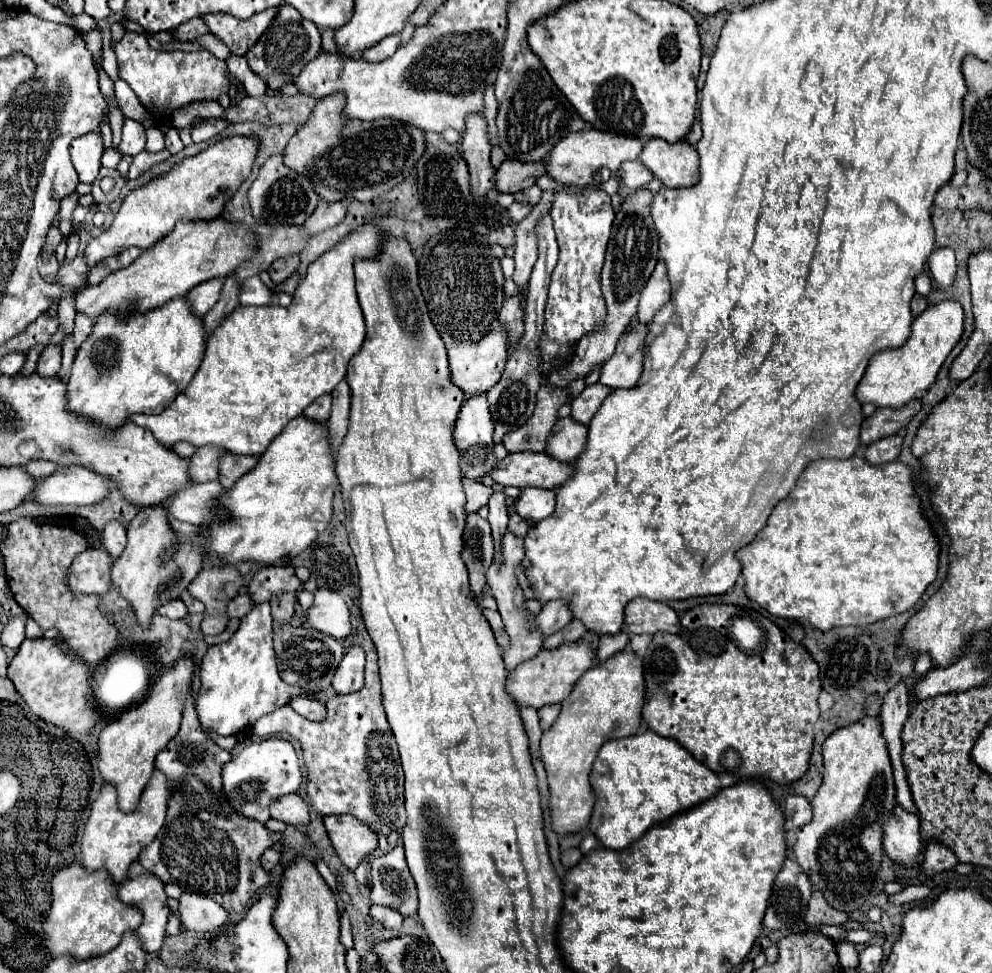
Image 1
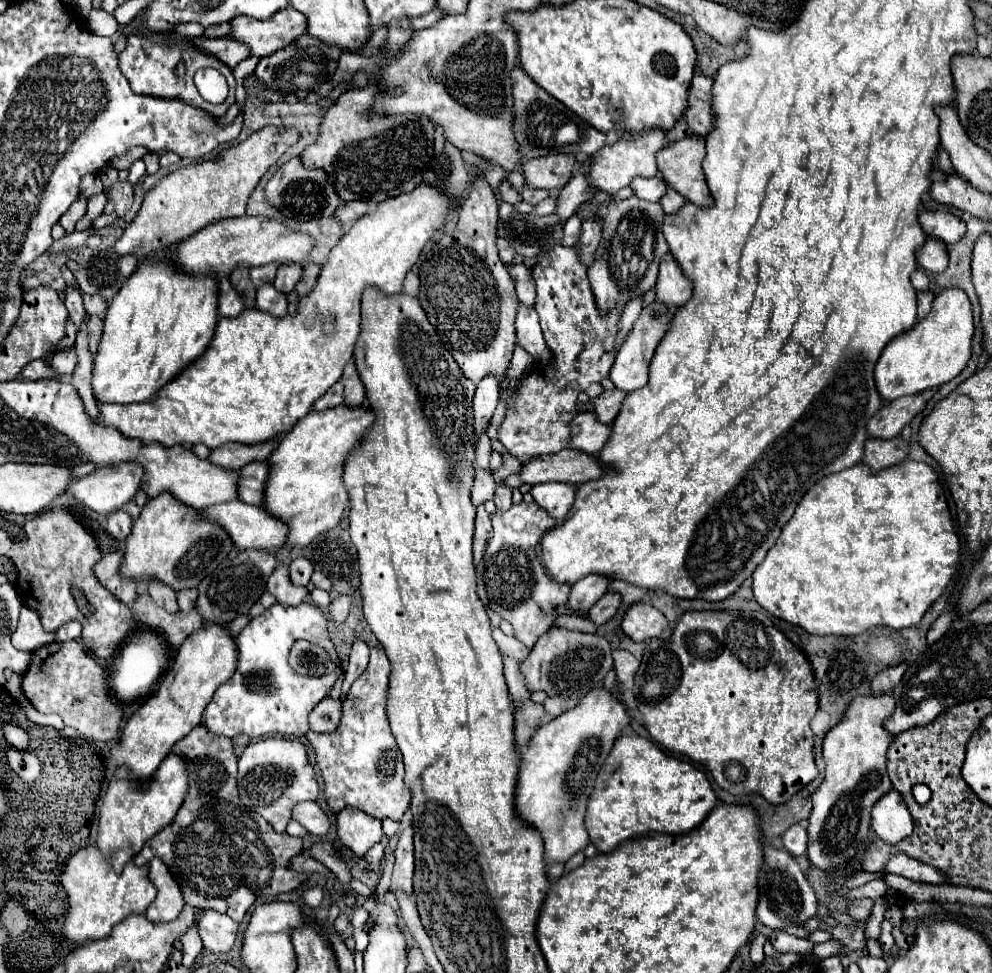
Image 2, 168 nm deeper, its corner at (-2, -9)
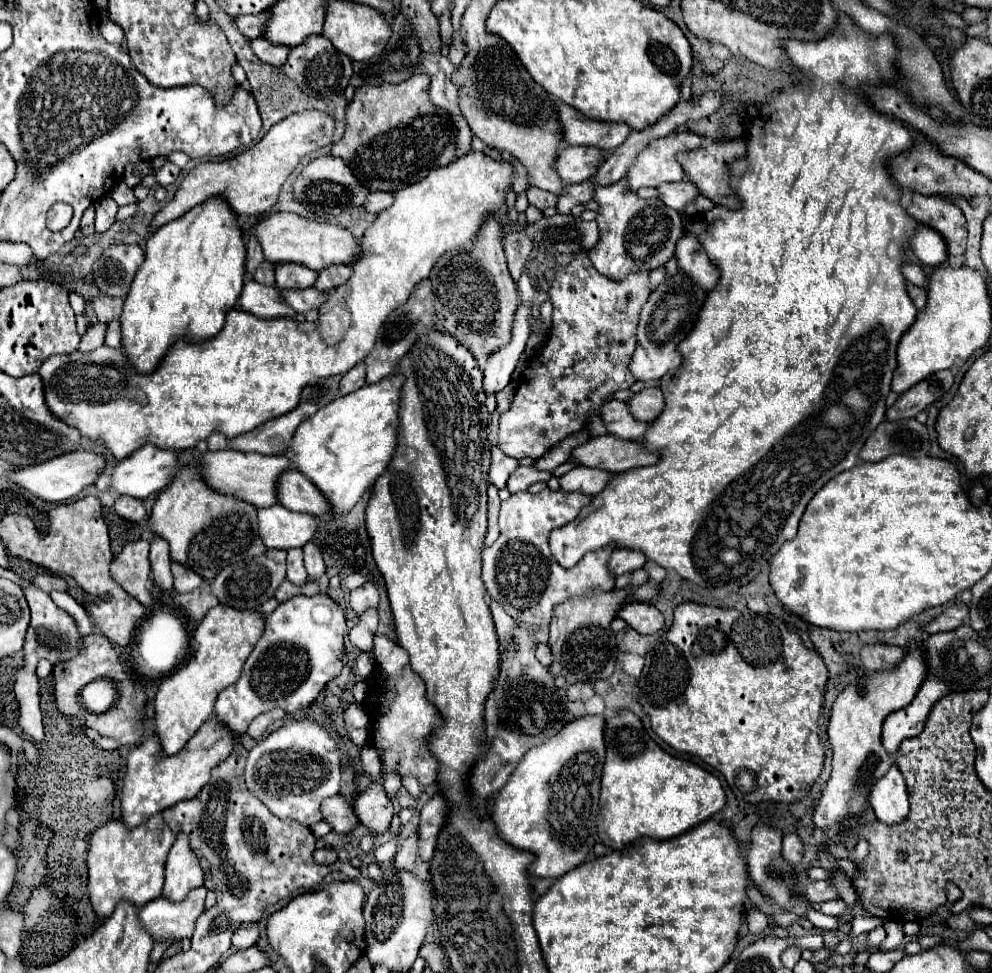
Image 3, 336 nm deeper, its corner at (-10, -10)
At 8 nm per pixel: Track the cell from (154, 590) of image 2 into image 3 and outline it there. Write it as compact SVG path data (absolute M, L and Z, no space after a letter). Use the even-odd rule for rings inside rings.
M152 538L150 540L150 564L152 564L152 578L154 582L164 590L170 592L172 586L172 572L170 572L170 554L168 554L168 542L164 538Z

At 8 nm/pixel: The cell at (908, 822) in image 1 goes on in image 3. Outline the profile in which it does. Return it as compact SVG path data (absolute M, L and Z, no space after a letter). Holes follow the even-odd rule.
M896 764L872 786L870 804L876 812L876 818L886 824L896 824L908 816L906 782Z

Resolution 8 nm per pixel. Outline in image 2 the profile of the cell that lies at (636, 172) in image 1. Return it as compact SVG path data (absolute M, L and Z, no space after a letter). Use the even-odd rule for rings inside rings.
M636 177L630 183L630 187L632 187L634 195L644 201L658 201L664 195L664 191L668 189L660 177Z

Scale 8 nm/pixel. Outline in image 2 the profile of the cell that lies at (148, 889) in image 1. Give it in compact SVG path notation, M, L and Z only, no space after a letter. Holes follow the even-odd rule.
M160 859L150 861L148 877L152 879L152 883L158 891L154 903L146 911L148 921L152 921L152 923L174 921L180 915L180 909L184 907L184 899L182 899L178 883L172 879L168 867L162 865Z

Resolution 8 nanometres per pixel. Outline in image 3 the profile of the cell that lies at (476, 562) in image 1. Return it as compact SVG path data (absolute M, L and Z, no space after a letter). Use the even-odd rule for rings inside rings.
M488 484L488 534L486 534L486 546L494 544L498 538L498 508L500 508L500 498L496 486Z

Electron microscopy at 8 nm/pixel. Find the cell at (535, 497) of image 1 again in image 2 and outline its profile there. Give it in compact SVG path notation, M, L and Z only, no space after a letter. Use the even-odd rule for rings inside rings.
M542 483L532 487L532 497L534 503L552 515L556 523L562 523L574 503L574 491L576 487L568 483Z

